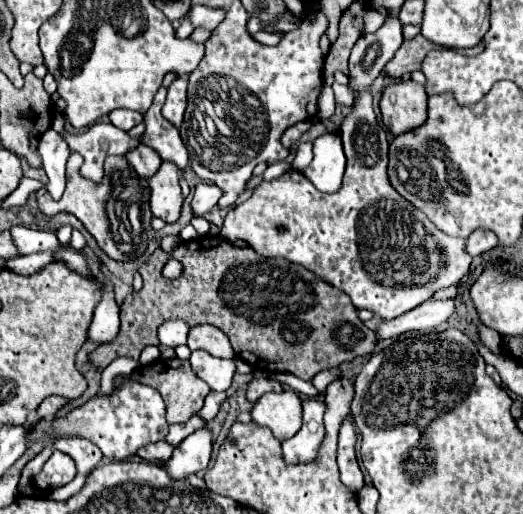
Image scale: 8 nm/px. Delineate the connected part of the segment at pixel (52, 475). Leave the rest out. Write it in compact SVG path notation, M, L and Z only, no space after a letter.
M54 452L42 466L42 470L34 476L32 484L40 490L54 490L72 482L74 476L76 476L74 460L70 456L64 456L62 452Z

